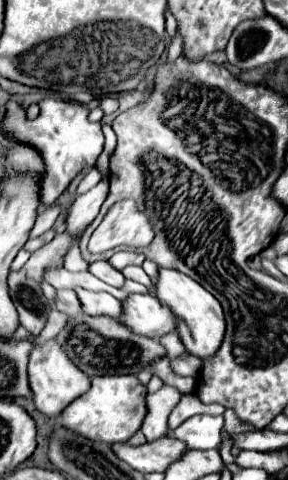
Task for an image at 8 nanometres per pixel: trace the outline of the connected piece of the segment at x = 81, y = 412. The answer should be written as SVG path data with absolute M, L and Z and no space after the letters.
M102 375L92 379L92 387L74 399L62 413L62 427L68 431L74 431L78 435L84 435L90 441L100 443L118 443L128 441L142 425L142 419L146 415L146 387L140 385L140 381L134 375Z

